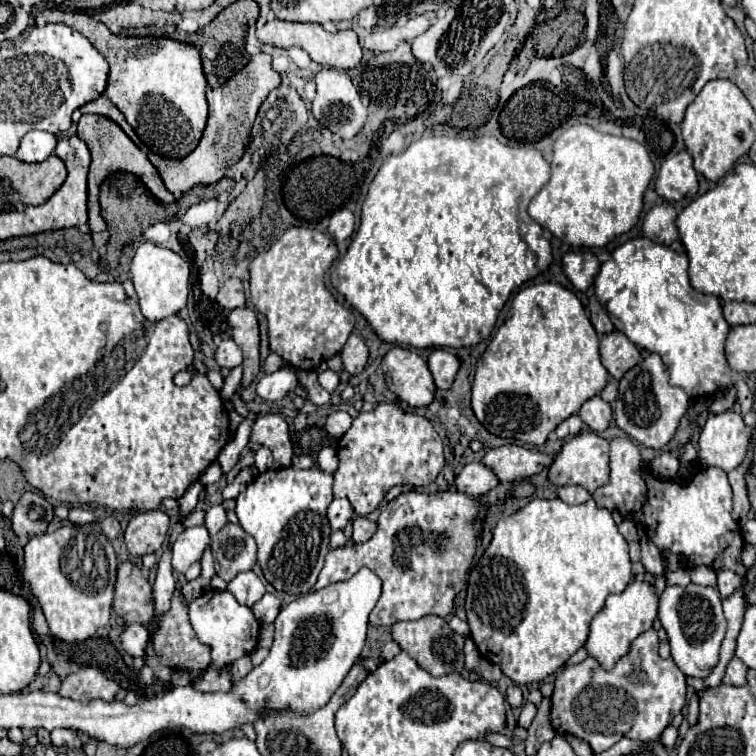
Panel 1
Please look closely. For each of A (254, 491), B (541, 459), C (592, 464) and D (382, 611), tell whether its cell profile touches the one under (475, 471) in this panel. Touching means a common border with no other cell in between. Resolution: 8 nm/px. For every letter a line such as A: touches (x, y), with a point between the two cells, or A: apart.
A: apart
B: touches (489, 469)
C: apart
D: touches (463, 492)

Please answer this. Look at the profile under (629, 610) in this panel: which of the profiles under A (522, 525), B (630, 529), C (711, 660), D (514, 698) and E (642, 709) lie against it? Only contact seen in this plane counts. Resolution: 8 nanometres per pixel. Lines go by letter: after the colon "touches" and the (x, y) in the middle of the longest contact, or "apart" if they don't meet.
A: touches (603, 608)
B: apart
C: touches (658, 606)
D: apart
E: touches (621, 656)

